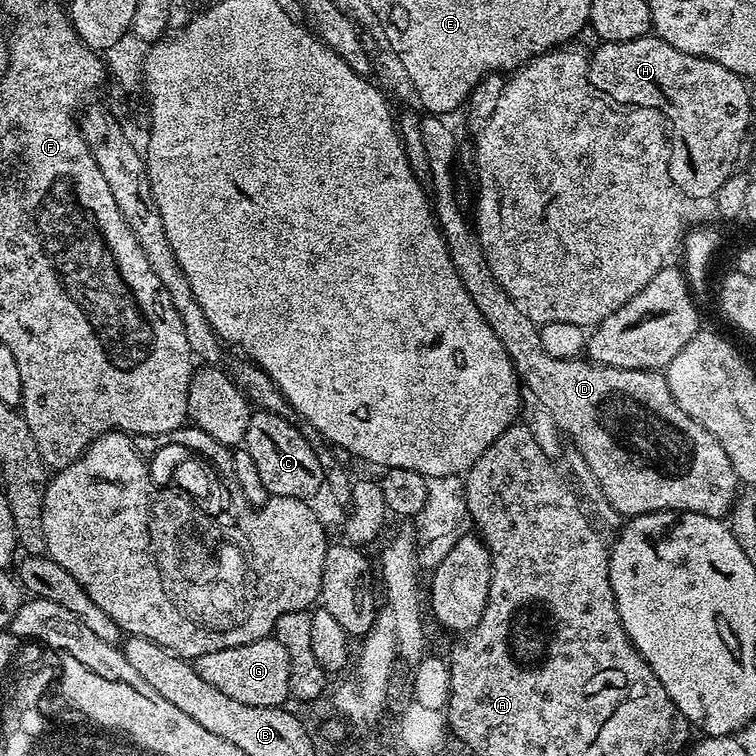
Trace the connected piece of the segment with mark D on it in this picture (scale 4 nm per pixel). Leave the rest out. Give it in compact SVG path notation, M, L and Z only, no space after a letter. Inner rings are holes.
M431 114L425 115L421 119L421 134L422 142L425 143L426 156L430 162L430 174L432 182L430 185L430 203L433 212L436 213L436 222L440 229L440 233L444 235L444 241L448 247L450 254L450 262L454 262L454 270L458 274L458 278L462 282L462 286L466 286L466 294L474 302L474 306L478 306L478 314L482 314L482 318L486 318L486 322L490 326L490 330L494 330L494 334L498 338L498 342L502 342L502 346L506 350L506 354L512 360L513 366L516 367L516 374L520 377L521 385L525 389L532 391L532 396L548 411L548 416L576 443L576 448L580 451L580 456L584 459L584 464L588 467L590 475L596 479L596 484L600 487L600 492L604 495L604 500L616 512L621 512L624 518L634 516L644 516L647 512L696 512L702 516L713 516L715 518L724 518L731 513L732 505L736 503L738 495L738 477L734 466L730 462L730 458L726 458L726 450L722 450L722 442L718 442L718 438L714 438L714 434L710 434L710 430L706 430L698 422L694 422L694 418L690 418L690 414L686 414L686 410L682 410L678 406L678 402L674 402L674 394L670 394L670 386L668 385L667 375L661 374L659 371L647 372L646 370L622 370L621 368L607 368L603 364L593 364L584 358L575 360L559 360L550 354L546 354L546 350L542 346L542 338L540 337L540 328L530 318L526 318L526 314L522 314L522 310L518 310L518 306L514 302L514 298L510 298L510 294L506 294L506 290L502 290L502 286L498 282L498 278L494 278L494 274L488 269L486 262L486 254L480 245L480 237L476 235L473 225L470 223L470 212L464 209L464 204L460 201L460 196L456 193L456 136L450 129L444 125L445 121L441 117Z

